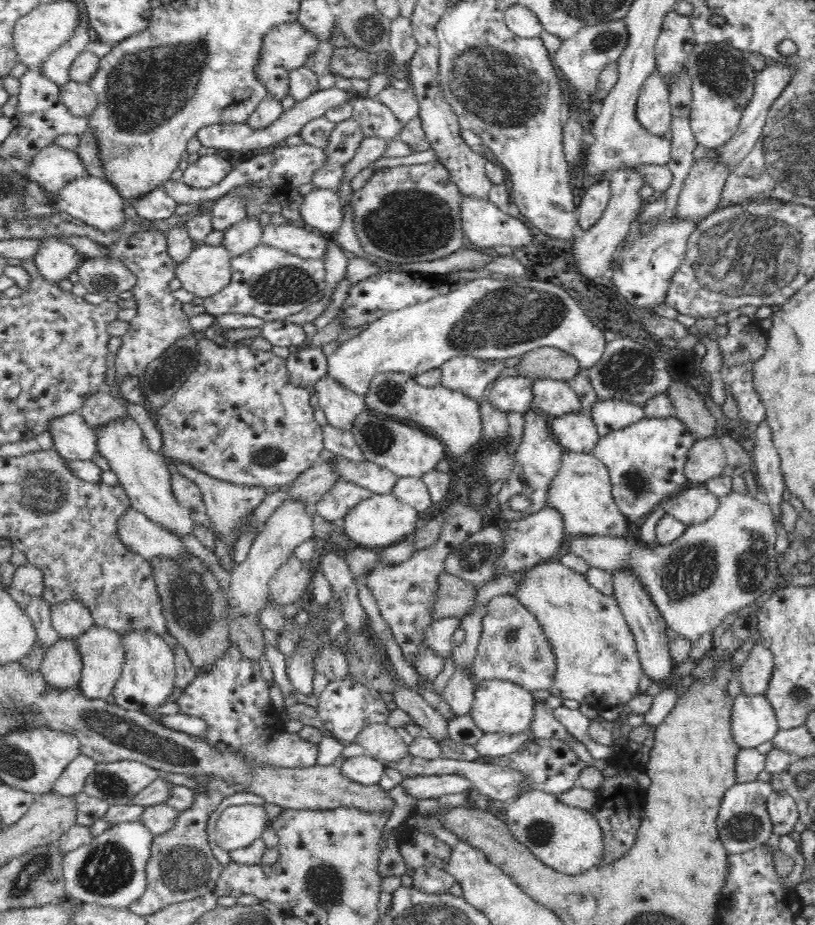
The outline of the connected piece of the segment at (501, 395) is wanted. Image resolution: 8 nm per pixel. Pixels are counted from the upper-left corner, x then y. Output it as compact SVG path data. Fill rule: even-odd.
M507 376L495 382L486 392L490 405L502 412L526 412L532 407L534 381L524 376Z

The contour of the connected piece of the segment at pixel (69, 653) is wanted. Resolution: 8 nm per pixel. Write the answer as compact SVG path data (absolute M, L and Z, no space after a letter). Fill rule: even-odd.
M74 638L60 639L57 644L50 646L40 668L42 677L49 687L66 690L79 685L83 661L79 647Z

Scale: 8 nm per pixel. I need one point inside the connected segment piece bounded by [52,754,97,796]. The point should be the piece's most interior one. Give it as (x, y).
(72, 782)

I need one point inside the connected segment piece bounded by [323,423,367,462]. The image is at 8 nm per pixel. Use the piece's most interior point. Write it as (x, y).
(339, 442)

